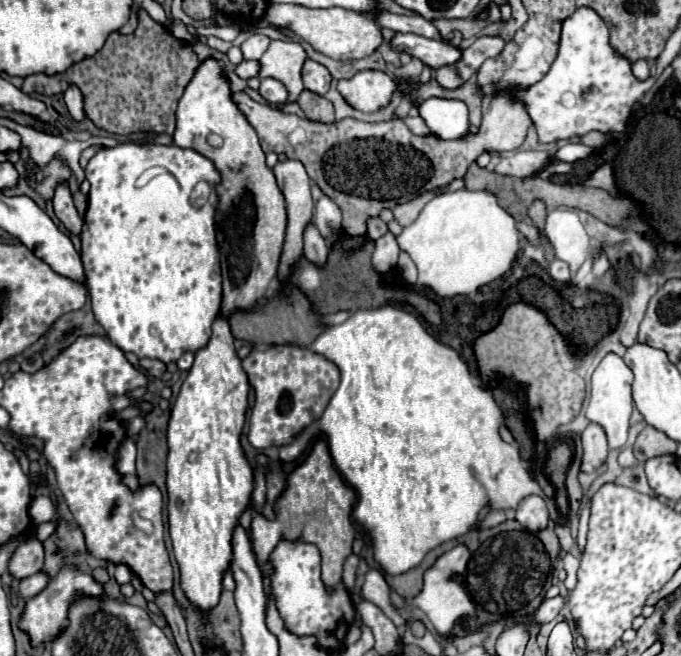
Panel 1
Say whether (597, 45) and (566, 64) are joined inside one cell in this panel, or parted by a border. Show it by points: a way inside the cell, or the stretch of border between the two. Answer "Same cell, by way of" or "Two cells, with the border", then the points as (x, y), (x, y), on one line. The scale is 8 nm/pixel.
Same cell, by way of (583, 54)

